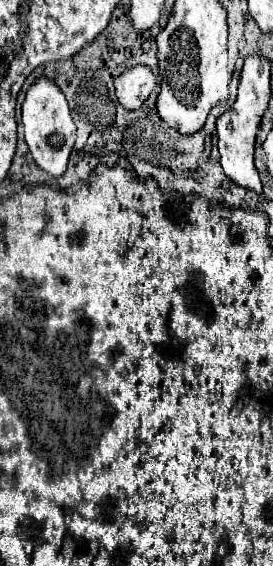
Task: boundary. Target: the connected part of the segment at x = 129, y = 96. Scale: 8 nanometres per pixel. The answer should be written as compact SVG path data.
M132 66L114 80L118 102L126 110L138 110L152 94L156 78L148 66Z

